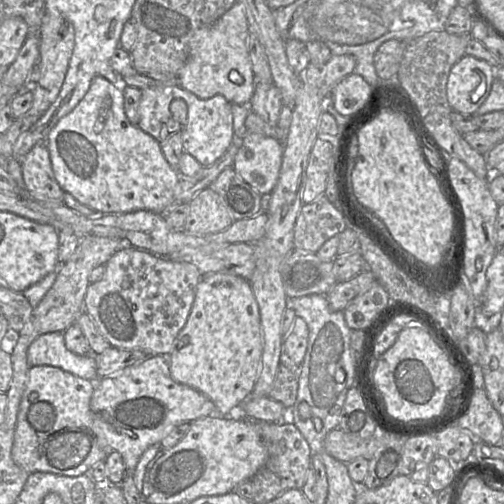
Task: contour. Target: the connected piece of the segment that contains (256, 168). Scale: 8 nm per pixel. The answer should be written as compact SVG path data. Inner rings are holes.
M246 133L232 168L262 195L271 193L277 184L282 158L283 146L277 139L258 133Z

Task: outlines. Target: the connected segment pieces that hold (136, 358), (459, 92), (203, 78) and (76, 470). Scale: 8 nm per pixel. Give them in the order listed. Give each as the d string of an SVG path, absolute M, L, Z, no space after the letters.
M110 346L103 353L95 355L97 377L104 378L117 374L146 358L140 350L119 349Z
M465 55L450 70L447 99L453 111L475 114L488 97L495 67L488 62Z
M236 2L217 22L195 34L187 62L177 76L177 85L201 99L222 95L231 104L248 106L256 86L248 53L249 36L245 9Z
M32 366L21 398L12 446L14 462L28 474L41 472L76 477L106 458L90 412L95 381L53 366Z

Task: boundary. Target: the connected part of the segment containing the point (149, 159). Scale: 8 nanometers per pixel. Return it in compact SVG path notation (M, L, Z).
M102 76L91 81L83 99L57 122L43 143L49 151L53 173L62 190L98 212L121 214L148 210L164 215L174 204L174 189L180 180L178 170L163 156L161 144L129 121L123 91Z

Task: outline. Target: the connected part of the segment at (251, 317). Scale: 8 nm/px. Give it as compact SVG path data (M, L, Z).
M228 273L203 275L187 322L167 357L172 379L208 398L222 417L245 419L241 405L254 389L262 352L260 312L250 282Z

